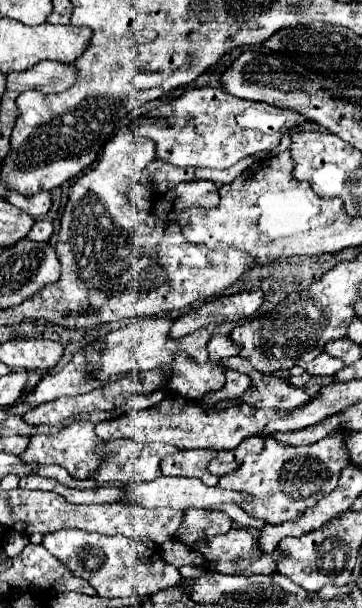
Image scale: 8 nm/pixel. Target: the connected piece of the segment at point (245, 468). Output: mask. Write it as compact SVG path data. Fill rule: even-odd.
M334 432L332 436L328 436L316 444L300 446L300 448L286 448L284 444L280 444L268 436L264 450L260 454L248 454L236 472L230 472L220 478L218 486L248 494L250 500L244 500L240 504L240 508L258 520L264 520L268 524L282 524L286 520L296 520L302 516L304 508L310 508L312 504L320 502L324 496L328 496L332 492L332 488L336 488L340 472L346 466L344 464L344 444L342 444L344 436L346 436L346 432Z

